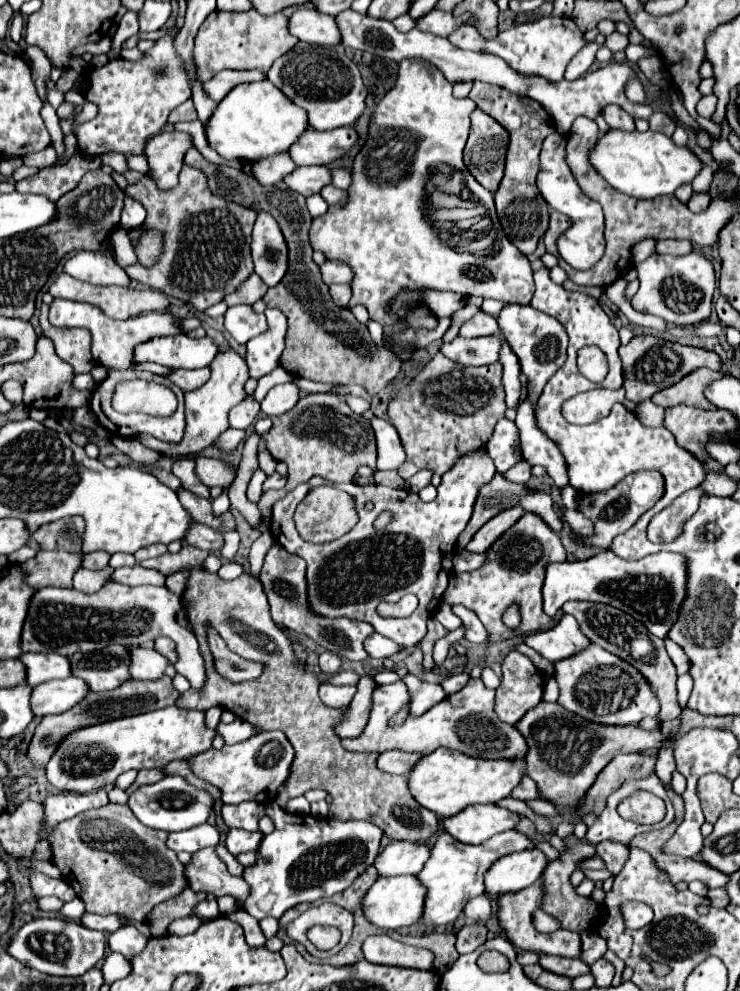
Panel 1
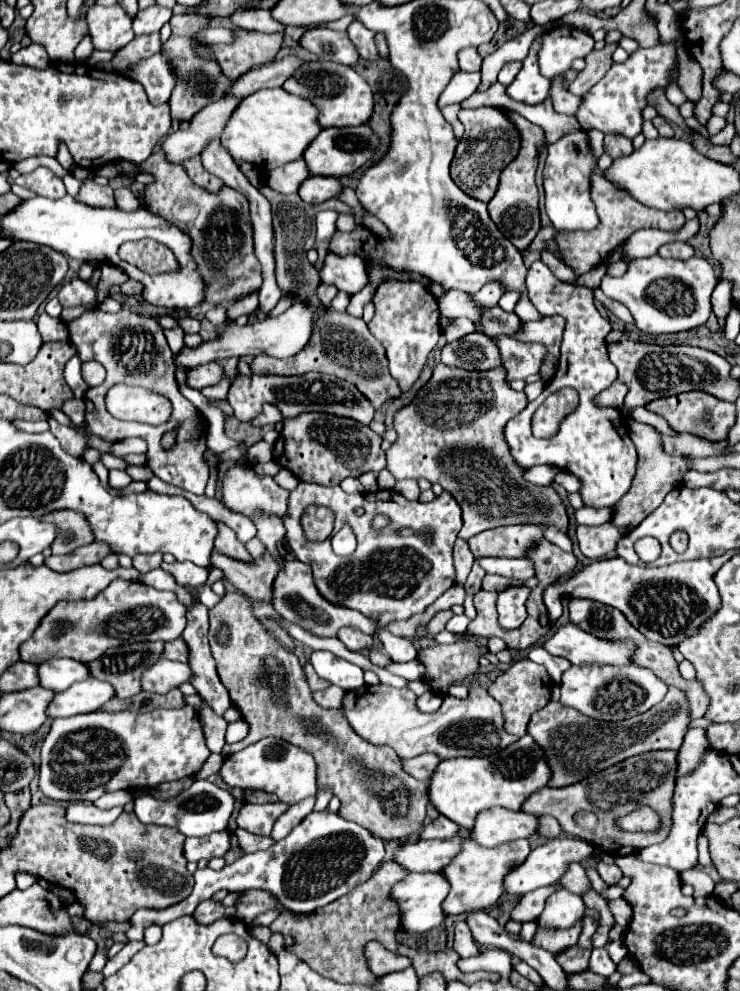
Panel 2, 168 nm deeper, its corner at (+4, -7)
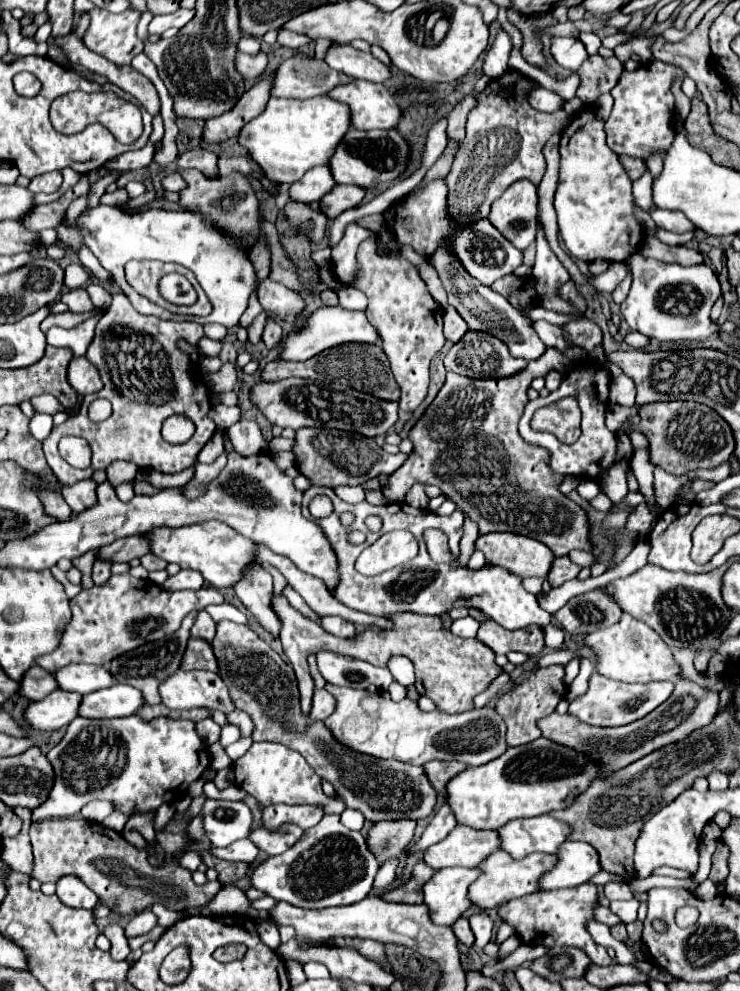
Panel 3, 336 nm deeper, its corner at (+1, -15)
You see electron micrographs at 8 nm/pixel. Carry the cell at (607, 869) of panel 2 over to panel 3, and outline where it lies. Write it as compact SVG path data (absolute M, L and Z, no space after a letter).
M610 881L604 885L604 895L614 901L614 899L632 899L632 891L628 887L628 883L616 883L616 881Z

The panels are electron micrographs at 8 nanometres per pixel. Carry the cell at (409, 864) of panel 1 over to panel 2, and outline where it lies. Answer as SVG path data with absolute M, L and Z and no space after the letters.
M459 829L451 839L435 839L435 841L417 841L401 847L395 853L395 861L409 871L425 873L425 871L441 871L451 863L451 859L461 851L463 841L471 839L471 829Z

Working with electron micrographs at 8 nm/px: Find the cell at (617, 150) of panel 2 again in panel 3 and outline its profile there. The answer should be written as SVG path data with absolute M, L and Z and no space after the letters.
M620 155L620 163L622 163L622 167L626 169L626 173L628 173L628 177L630 177L632 181L636 181L636 179L646 171L644 161L642 161L642 159L636 159L636 157Z

